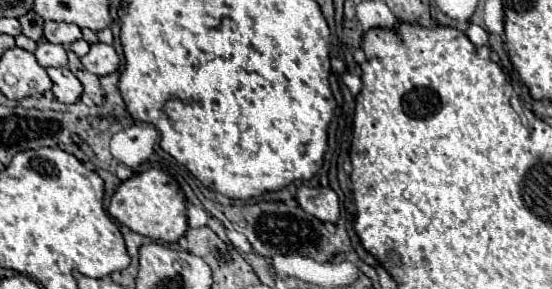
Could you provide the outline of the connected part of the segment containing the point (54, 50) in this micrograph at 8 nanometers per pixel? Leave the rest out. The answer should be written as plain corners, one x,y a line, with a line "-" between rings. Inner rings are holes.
40,41
34,55
42,67
66,67
68,65
68,57
66,57
66,51
62,45
52,45
48,41

